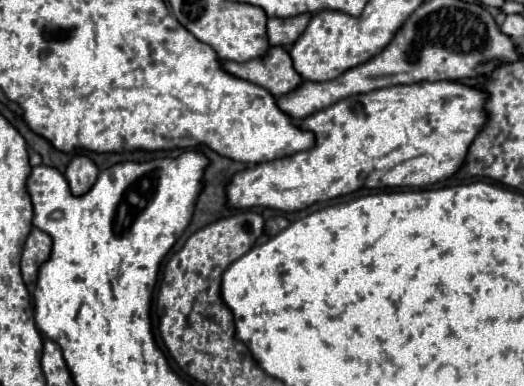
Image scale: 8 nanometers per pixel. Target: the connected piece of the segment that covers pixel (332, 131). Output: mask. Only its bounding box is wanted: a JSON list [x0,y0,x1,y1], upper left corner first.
[226,81,486,213]

